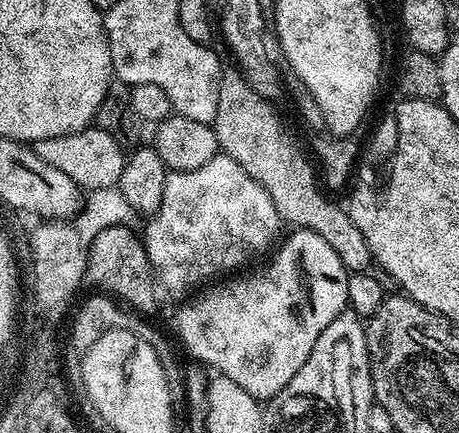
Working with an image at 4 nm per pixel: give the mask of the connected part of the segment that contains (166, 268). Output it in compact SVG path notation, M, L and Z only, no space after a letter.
M225 155L213 157L204 163L204 167L196 167L196 171L171 172L166 179L159 209L147 221L150 222L146 225L144 240L148 259L157 280L161 284L163 281L170 289L190 289L193 285L202 287L223 275L233 274L238 271L233 269L248 264L266 248L269 250L279 240L278 232L284 228L268 191L264 191L264 187L260 187L256 179L236 163L236 159Z

